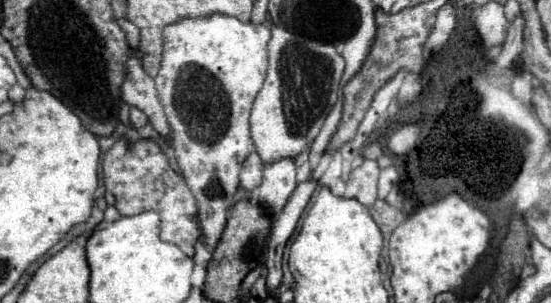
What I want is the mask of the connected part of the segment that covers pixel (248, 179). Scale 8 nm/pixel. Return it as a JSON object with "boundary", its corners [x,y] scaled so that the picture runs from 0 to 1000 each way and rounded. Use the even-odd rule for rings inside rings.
{"boundary":[[[466,498],[452,505],[452,518],[445,525],[441,538],[441,558],[437,558],[437,617],[456,630],[463,624],[477,591],[477,531],[470,518]]]}

